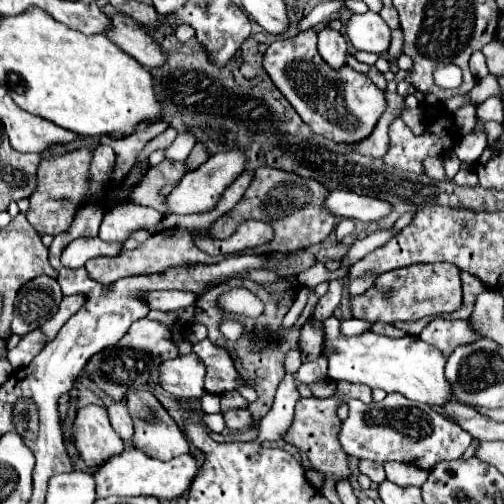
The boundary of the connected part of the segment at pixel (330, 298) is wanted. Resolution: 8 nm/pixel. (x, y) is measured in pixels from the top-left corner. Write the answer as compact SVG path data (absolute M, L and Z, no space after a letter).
M338 278L338 280L332 280L330 282L330 288L328 292L320 298L316 310L314 310L314 318L316 320L326 320L328 316L332 316L332 312L336 310L336 306L340 304L340 290L344 288L344 278Z

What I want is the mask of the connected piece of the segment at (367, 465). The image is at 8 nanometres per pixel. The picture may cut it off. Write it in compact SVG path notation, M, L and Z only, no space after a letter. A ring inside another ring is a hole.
M360 459L359 471L367 475L373 483L379 484L386 479L383 465L371 460Z

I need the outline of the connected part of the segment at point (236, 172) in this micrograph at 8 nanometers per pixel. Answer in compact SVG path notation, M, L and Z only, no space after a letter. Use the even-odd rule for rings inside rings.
M220 152L208 158L208 162L204 162L202 166L198 166L196 170L188 172L180 184L170 192L168 196L168 214L200 214L206 210L216 208L218 200L222 198L224 190L244 172L244 154L242 152Z

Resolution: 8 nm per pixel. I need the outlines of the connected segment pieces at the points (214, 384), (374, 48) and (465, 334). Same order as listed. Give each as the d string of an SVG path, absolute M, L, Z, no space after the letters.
M208 338L194 344L194 352L206 364L206 386L212 394L224 394L236 388L236 368L232 366L232 358L224 348L218 348Z
M374 12L352 14L346 22L346 36L356 50L386 54L390 46L390 28L388 24Z
M434 318L420 334L420 338L432 346L436 346L446 358L454 352L454 348L472 344L482 338L480 332L474 330L470 320L442 320Z

